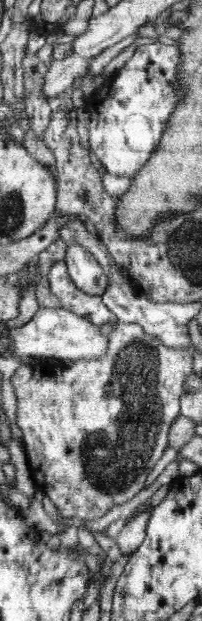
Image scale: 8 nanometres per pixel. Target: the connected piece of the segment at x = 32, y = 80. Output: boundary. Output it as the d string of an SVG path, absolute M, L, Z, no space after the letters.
M38 63L36 73L23 73L24 85L26 88L26 103L24 103L29 129L33 135L43 139L44 131L50 123L51 107L49 102L42 96L43 77L47 65Z

